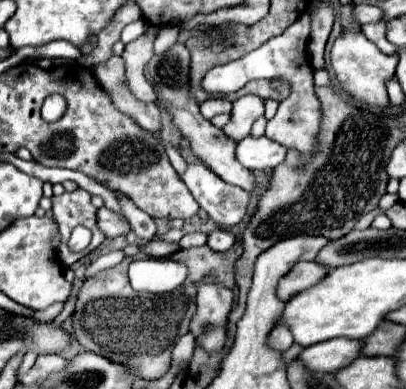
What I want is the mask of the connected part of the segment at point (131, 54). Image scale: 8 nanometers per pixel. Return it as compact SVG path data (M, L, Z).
M140 36L138 40L126 44L126 48L122 52L122 60L126 66L126 84L140 102L154 102L156 100L152 84L144 78L144 64L154 54L152 42L154 42L154 38Z

